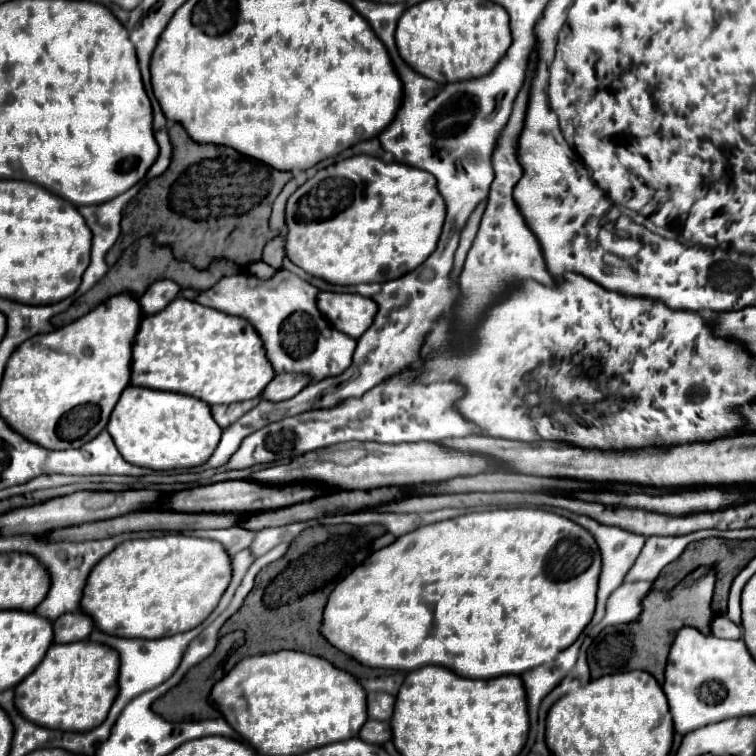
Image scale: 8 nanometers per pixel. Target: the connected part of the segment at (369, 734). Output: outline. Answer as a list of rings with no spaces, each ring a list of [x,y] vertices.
[[[367,720],[359,732],[359,738],[369,744],[385,744],[387,740],[391,740],[391,726],[389,722]]]

